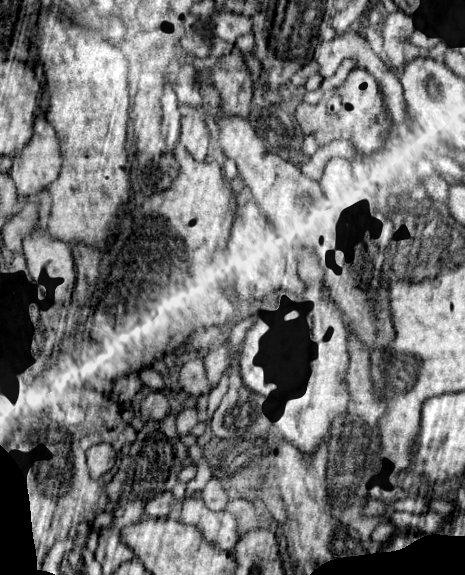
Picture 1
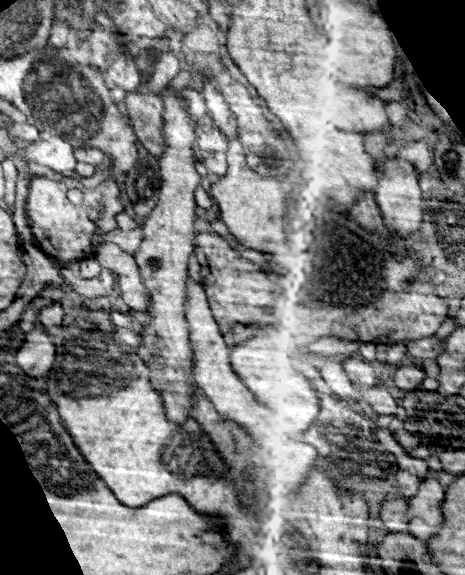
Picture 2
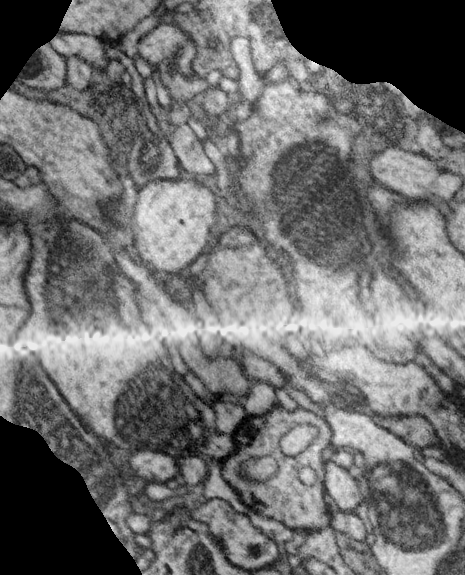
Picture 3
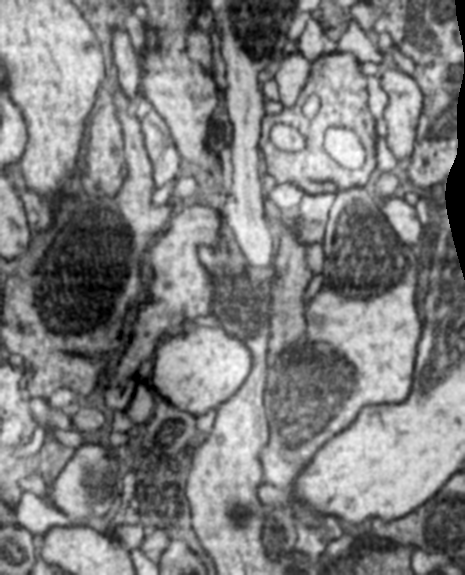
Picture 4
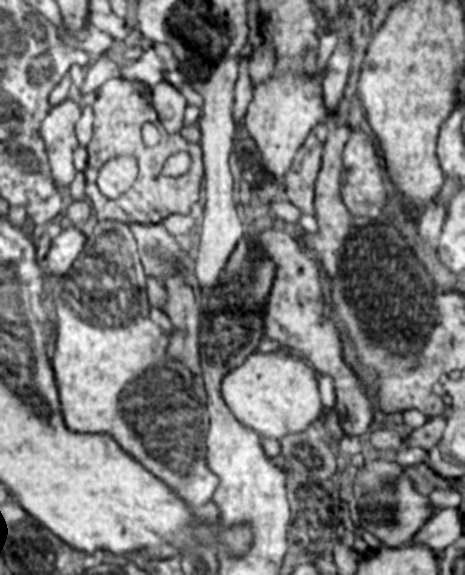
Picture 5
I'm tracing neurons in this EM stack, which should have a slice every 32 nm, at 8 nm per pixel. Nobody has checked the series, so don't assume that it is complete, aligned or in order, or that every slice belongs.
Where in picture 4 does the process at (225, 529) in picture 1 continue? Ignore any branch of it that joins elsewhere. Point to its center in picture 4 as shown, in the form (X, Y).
(149, 573)

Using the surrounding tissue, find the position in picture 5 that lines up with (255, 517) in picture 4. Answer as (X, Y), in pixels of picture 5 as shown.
(221, 542)

